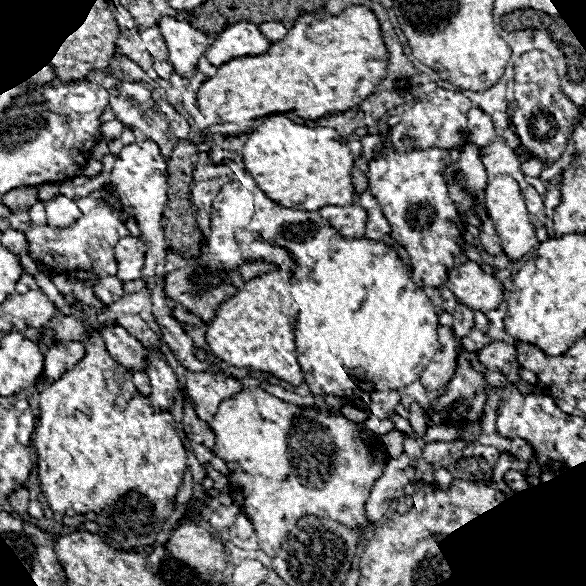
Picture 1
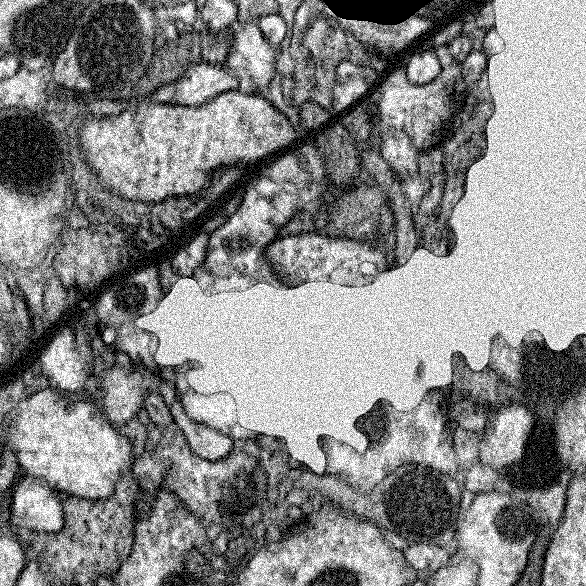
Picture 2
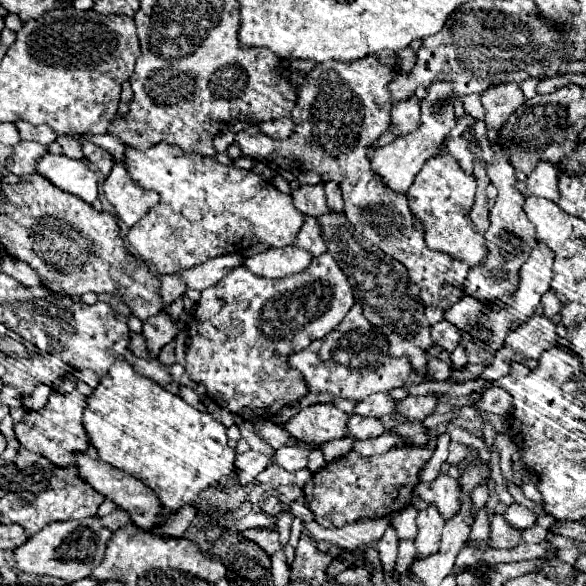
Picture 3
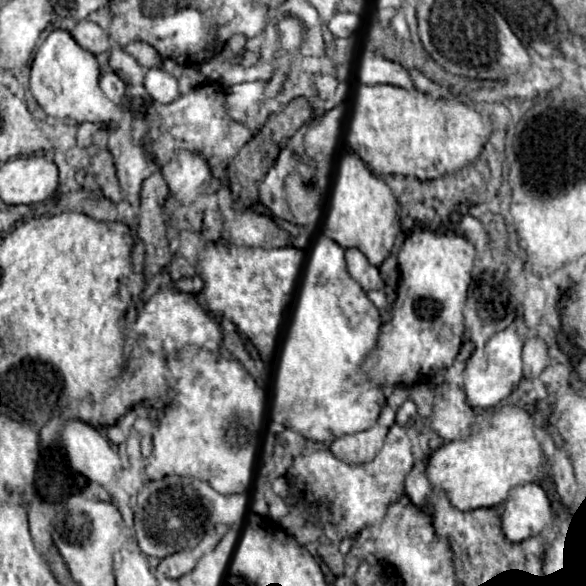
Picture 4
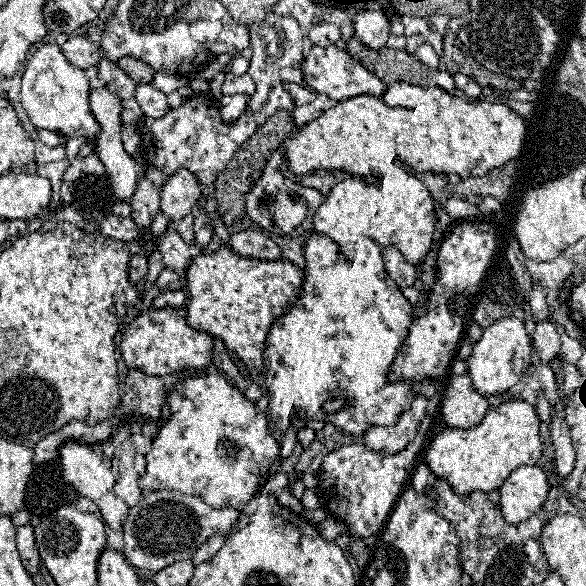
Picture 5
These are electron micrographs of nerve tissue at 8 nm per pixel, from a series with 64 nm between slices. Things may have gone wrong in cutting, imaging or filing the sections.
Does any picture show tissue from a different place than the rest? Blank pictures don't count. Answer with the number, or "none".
3

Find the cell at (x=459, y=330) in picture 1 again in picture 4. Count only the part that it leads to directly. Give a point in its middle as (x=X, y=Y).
(x=406, y=416)

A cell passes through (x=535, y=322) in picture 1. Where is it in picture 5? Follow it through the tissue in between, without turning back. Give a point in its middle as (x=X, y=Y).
(x=477, y=459)

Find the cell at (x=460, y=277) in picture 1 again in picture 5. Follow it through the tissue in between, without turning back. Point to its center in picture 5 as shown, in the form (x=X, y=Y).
(x=462, y=408)

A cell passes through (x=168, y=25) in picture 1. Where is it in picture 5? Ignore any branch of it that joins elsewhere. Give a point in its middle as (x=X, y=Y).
(x=331, y=70)

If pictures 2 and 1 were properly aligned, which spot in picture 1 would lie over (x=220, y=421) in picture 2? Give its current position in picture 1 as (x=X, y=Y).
(x=418, y=360)

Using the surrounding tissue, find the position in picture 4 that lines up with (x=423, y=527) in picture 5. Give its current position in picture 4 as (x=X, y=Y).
(x=420, y=543)

